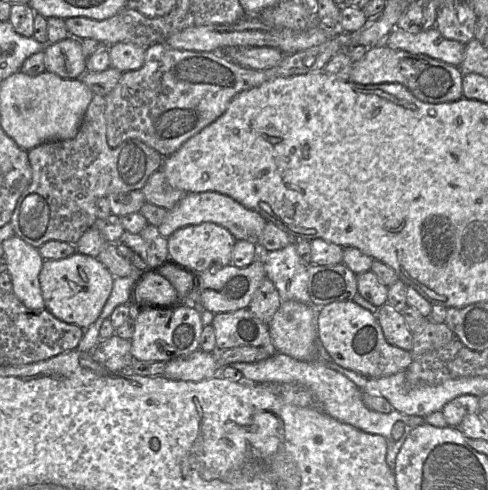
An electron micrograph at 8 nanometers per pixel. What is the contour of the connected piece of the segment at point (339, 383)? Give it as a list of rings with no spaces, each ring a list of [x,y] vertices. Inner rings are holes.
[[[276,353],[261,361],[252,363],[235,362],[230,364],[230,366],[240,371],[243,375],[243,379],[248,382],[291,383],[305,387],[317,399],[323,409],[323,413],[363,432],[384,437],[387,443],[386,463],[392,470],[395,466],[397,454],[405,438],[412,429],[425,423],[424,417],[405,415],[394,409],[389,413],[380,413],[370,410],[363,403],[362,395],[364,393],[347,377],[333,370],[320,359],[300,361],[286,354]],[[399,421],[405,424],[404,433],[398,439],[394,439],[391,433],[392,427]]]

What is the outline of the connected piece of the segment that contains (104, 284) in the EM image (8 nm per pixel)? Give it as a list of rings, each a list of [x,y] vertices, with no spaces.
[[[75,252],[59,260],[44,260],[39,274],[42,297],[47,309],[57,319],[87,329],[102,312],[112,288],[114,276],[95,257]]]

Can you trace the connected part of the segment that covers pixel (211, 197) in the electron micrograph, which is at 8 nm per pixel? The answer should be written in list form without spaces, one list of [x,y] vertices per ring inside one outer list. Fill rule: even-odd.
[[[206,191],[186,193],[185,196],[166,212],[162,223],[157,227],[159,233],[168,238],[176,230],[189,226],[211,222],[226,228],[236,240],[256,242],[267,221],[257,212],[250,210],[227,195]]]

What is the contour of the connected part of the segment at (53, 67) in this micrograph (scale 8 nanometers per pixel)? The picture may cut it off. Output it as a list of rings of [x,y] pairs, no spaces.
[[[72,36],[54,44],[47,43],[44,55],[46,71],[61,78],[77,79],[87,71],[87,58],[82,52],[80,40]]]

